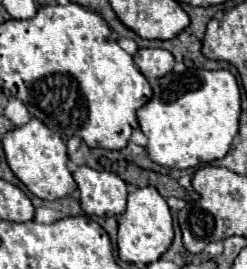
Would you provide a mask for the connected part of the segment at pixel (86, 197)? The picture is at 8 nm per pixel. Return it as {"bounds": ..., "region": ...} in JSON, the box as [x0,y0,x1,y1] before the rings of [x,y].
{"bounds":[73,166,127,216],"region":[[[79,166],[73,172],[81,192],[79,202],[89,216],[117,216],[125,210],[127,184],[113,172],[97,172],[89,166]]]}

